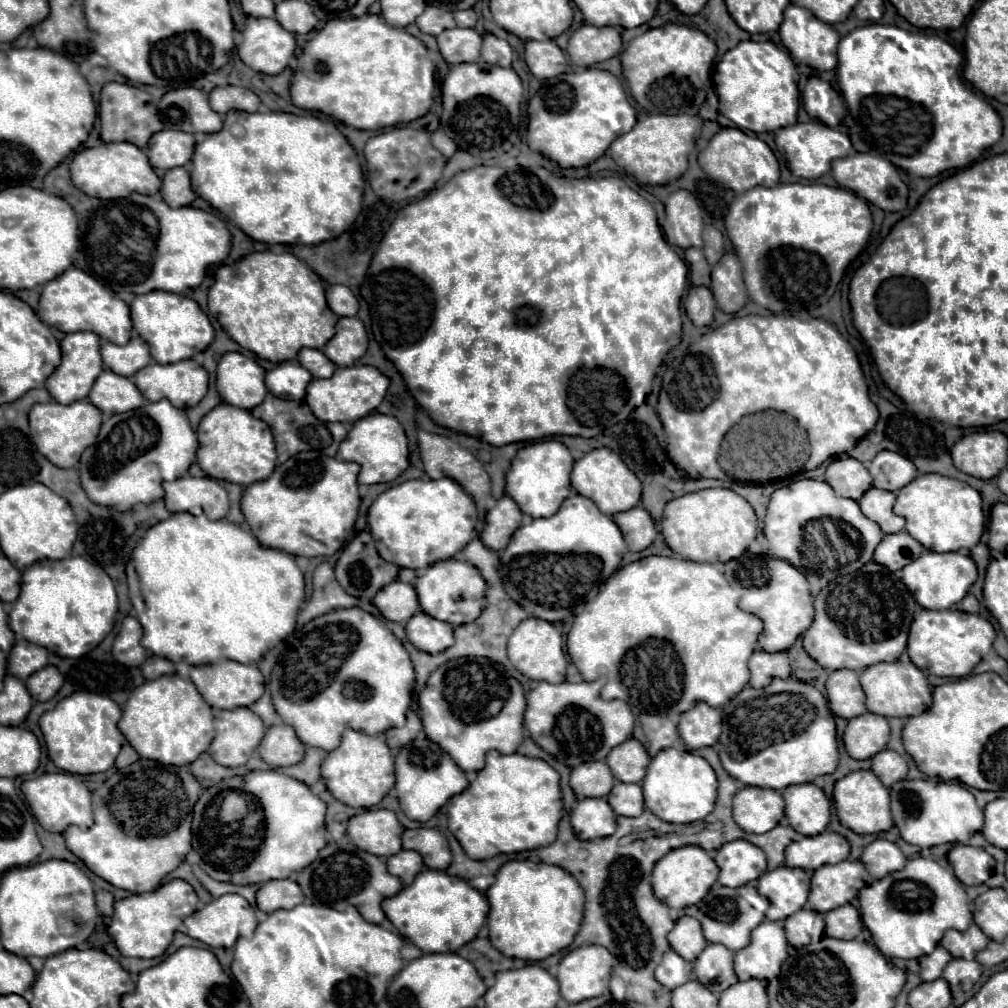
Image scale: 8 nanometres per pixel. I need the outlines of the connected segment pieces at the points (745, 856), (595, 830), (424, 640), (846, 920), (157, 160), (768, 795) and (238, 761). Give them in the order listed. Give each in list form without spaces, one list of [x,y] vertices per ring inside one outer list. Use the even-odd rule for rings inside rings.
[[[736,839],[722,845],[714,857],[716,865],[720,867],[720,885],[740,887],[750,881],[756,881],[766,871],[766,857],[762,849],[756,845]]]
[[[582,799],[570,813],[570,825],[582,841],[608,837],[616,831],[616,813],[606,799]]]
[[[416,613],[406,623],[408,641],[426,653],[440,653],[454,643],[452,627],[444,621],[428,617],[426,613]]]
[[[848,903],[842,905],[840,909],[832,909],[832,913],[824,915],[826,921],[826,935],[836,937],[836,939],[854,939],[862,931],[862,921],[860,913]],[[828,919],[830,919],[830,929],[828,929]]]
[[[164,129],[150,137],[146,145],[146,155],[152,167],[166,171],[172,167],[188,165],[194,153],[194,145],[196,145],[196,139],[192,133]]]
[[[742,787],[734,797],[734,821],[746,833],[766,833],[784,817],[784,799],[774,789]]]
[[[248,707],[216,711],[216,737],[208,749],[212,759],[224,767],[244,765],[264,737],[262,719]]]

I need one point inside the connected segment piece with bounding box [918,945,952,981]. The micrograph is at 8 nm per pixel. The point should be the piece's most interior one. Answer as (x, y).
(932, 965)

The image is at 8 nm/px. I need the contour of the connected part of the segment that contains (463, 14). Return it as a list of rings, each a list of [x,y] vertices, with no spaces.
[[[472,9],[466,11],[456,11],[454,21],[458,27],[474,27],[476,25],[476,13]]]

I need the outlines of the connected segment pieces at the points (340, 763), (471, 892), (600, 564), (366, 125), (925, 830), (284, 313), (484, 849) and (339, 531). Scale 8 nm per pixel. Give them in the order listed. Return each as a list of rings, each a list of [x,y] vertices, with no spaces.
[[[344,731],[340,745],[322,761],[322,779],[328,791],[344,805],[366,807],[378,805],[382,797],[394,787],[394,757],[384,737],[366,735],[360,731]]]
[[[424,869],[418,873],[416,881],[396,893],[396,897],[386,897],[382,909],[398,933],[412,941],[422,953],[448,953],[458,951],[478,935],[490,907],[486,897],[466,881],[446,871]]]
[[[574,493],[562,503],[556,515],[548,519],[534,519],[530,525],[522,525],[520,529],[516,529],[512,541],[500,553],[500,559],[504,561],[504,587],[514,601],[518,589],[526,599],[544,607],[572,607],[578,601],[588,601],[596,597],[600,585],[604,585],[604,581],[618,569],[622,561],[622,551],[626,551],[624,537],[620,529],[616,529],[614,521],[608,515],[600,513],[594,501],[588,501],[588,497],[580,497],[578,493]]]
[[[364,15],[354,19],[328,21],[316,35],[306,43],[294,81],[290,87],[292,103],[308,111],[322,111],[332,119],[354,127],[378,131],[390,125],[408,123],[426,115],[432,107],[434,93],[434,63],[428,57],[426,45],[406,33],[388,25],[382,15]]]
[[[898,781],[896,785],[890,787],[890,799],[892,799],[892,819],[894,825],[900,831],[900,837],[916,847],[928,849],[934,845],[944,845],[944,843],[966,843],[976,831],[982,829],[984,825],[984,813],[976,805],[974,795],[958,785],[958,783],[944,783],[944,781]]]
[[[272,251],[250,253],[232,265],[220,265],[214,273],[214,285],[208,291],[208,309],[240,347],[272,363],[296,359],[302,347],[322,349],[332,339],[338,321],[338,317],[328,309],[324,297],[324,281],[292,253]]]
[[[490,751],[486,755],[484,769],[478,771],[478,777],[468,785],[468,789],[448,801],[448,829],[472,859],[488,859],[496,853],[520,853],[550,845],[556,839],[560,817],[560,775],[546,761],[532,759],[520,753],[502,755],[498,751]]]
[[[318,451],[298,453],[298,455],[290,457],[286,463],[278,465],[268,479],[248,485],[248,489],[242,493],[242,501],[240,501],[244,519],[250,525],[254,537],[266,549],[280,549],[284,553],[304,555],[304,557],[334,555],[356,535],[354,523],[356,523],[356,515],[358,515],[358,505],[360,505],[358,481],[356,481],[358,471],[360,471],[360,465],[340,461],[336,457],[326,457]]]

